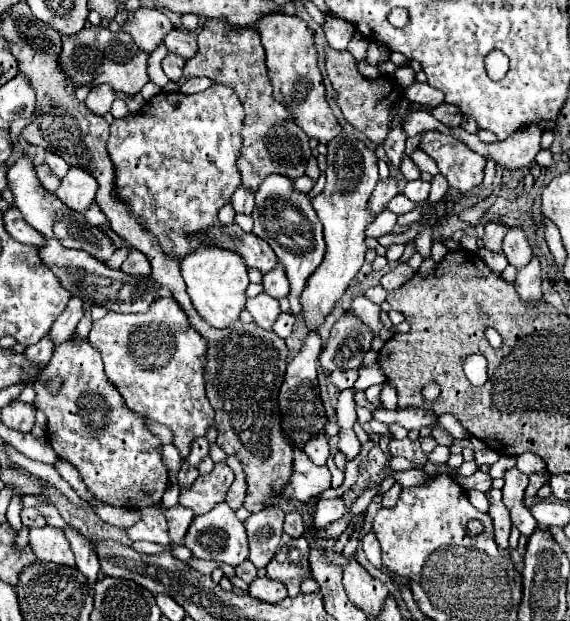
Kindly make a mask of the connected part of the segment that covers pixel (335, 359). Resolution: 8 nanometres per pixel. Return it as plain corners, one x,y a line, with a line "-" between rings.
346,310
332,326
328,344
320,354
320,366
326,370
360,368
364,354
370,350
374,334
362,320

